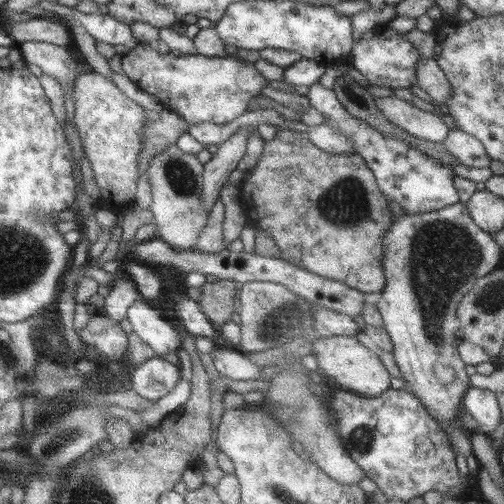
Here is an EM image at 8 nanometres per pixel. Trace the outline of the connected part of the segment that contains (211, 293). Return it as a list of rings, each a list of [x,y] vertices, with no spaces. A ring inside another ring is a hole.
[[[216,280],[200,286],[200,299],[197,303],[214,328],[219,330],[230,321],[239,285],[234,280]]]

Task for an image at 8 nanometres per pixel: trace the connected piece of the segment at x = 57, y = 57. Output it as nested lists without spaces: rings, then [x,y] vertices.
[[[37,41],[20,43],[18,47],[26,64],[35,64],[45,74],[53,76],[72,100],[74,78],[78,75],[75,72],[78,61],[73,61],[69,47]]]

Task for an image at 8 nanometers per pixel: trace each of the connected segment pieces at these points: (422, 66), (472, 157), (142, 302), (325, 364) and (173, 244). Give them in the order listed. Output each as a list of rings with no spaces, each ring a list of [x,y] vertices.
[[[419,57],[415,63],[416,85],[435,102],[443,103],[450,93],[450,84],[435,58]]]
[[[449,129],[447,136],[440,143],[451,158],[458,160],[458,164],[473,168],[489,166],[490,158],[485,154],[480,142],[470,134],[465,134],[458,129]]]
[[[138,294],[126,313],[132,332],[152,348],[157,357],[180,348],[179,330],[171,326],[161,310],[149,306],[144,296]]]
[[[329,336],[329,338],[319,338],[312,342],[310,354],[316,360],[325,374],[325,378],[331,378],[335,384],[339,384],[347,391],[352,391],[360,395],[376,397],[389,388],[389,373],[375,353],[369,351],[361,345],[355,337]]]
[[[174,143],[158,152],[149,161],[145,172],[151,188],[150,210],[159,238],[172,249],[196,250],[197,238],[207,224],[210,212],[199,206],[202,188],[202,163],[196,155],[183,153]]]

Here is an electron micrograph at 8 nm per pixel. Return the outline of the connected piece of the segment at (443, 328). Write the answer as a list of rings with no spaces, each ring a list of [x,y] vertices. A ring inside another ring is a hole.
[[[456,203],[452,206],[428,212],[404,213],[396,218],[391,215],[391,224],[381,239],[385,286],[381,289],[381,297],[374,304],[379,311],[382,328],[389,336],[392,344],[390,353],[397,365],[401,379],[409,386],[409,392],[417,397],[422,406],[435,412],[433,420],[441,426],[445,433],[448,424],[455,425],[462,409],[460,404],[465,391],[470,387],[469,378],[465,375],[465,363],[458,355],[458,346],[463,340],[461,326],[457,320],[456,308],[461,298],[473,286],[473,283],[489,274],[502,264],[503,254],[499,250],[493,236],[479,229],[471,219],[465,204]],[[437,364],[453,368],[453,380],[444,383],[437,379],[433,369]]]

